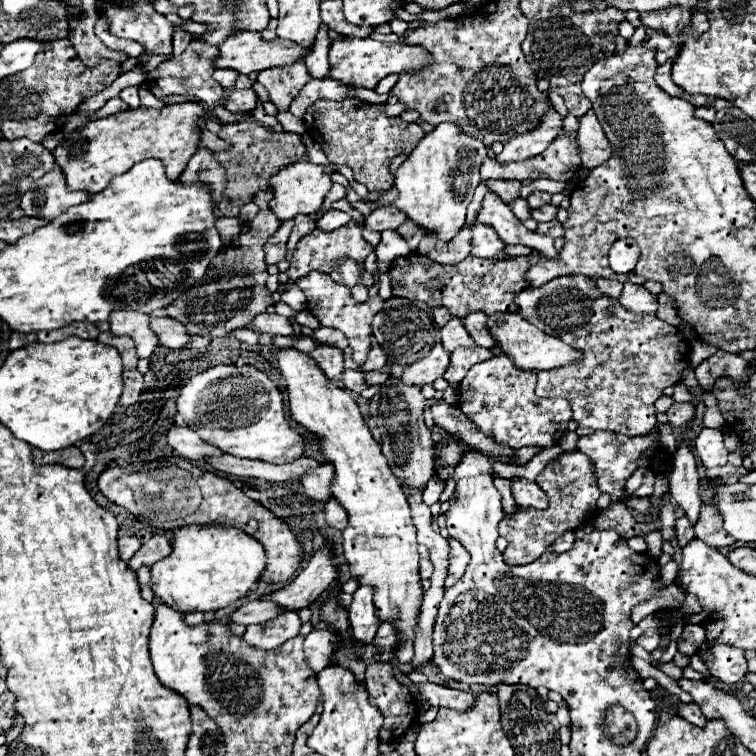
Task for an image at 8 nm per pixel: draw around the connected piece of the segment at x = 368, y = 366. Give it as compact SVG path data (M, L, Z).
M372 345L370 353L368 353L368 361L362 365L362 369L368 373L368 371L378 371L386 365L386 355L382 353L380 345Z

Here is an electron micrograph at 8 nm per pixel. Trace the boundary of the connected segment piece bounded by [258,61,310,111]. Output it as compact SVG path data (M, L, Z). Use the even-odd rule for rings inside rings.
M304 61L288 67L272 67L258 73L258 83L262 83L270 95L270 101L278 107L278 111L288 111L292 99L300 93L300 89L310 81Z

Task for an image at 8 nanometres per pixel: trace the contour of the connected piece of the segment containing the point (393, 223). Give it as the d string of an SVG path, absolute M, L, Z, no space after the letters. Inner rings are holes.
M386 205L386 207L378 207L376 211L372 211L366 221L364 221L364 227L370 229L370 231L386 231L386 229L396 229L400 227L408 217L404 213L400 213L398 209L394 209L392 205Z

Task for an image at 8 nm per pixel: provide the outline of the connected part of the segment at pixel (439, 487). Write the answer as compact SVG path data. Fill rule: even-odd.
M434 475L432 479L430 479L430 483L426 485L426 489L424 489L424 503L426 505L434 505L438 499L440 499L440 495L442 495L442 491L444 491L444 483Z

